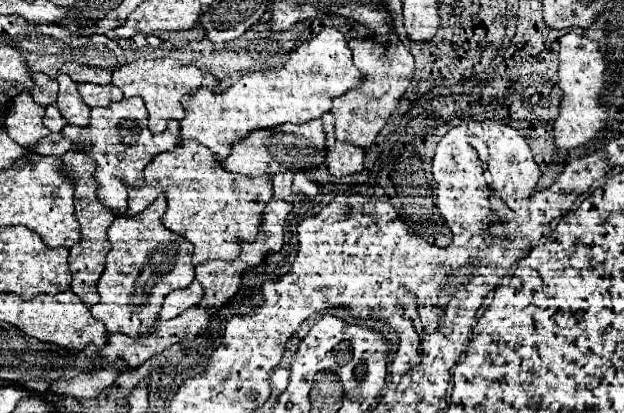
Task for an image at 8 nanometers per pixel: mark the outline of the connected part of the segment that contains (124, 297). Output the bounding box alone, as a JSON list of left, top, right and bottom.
[90,195,195,337]

